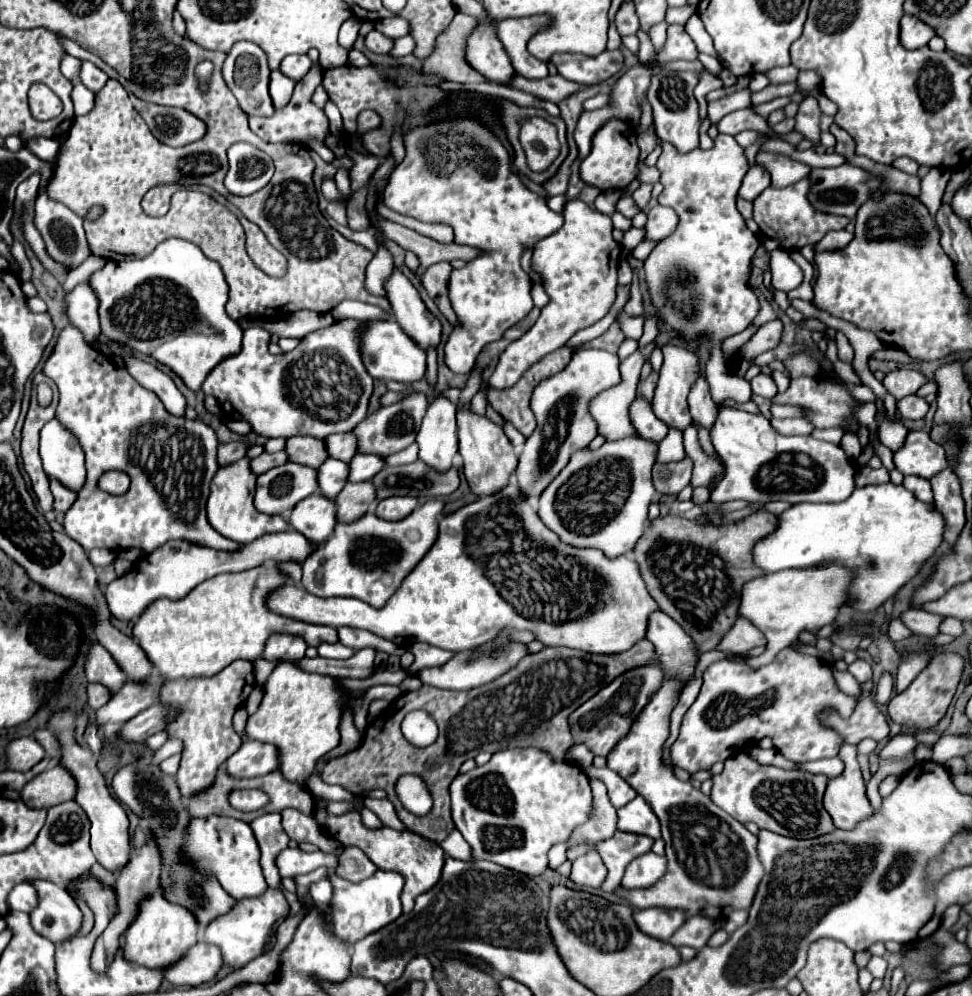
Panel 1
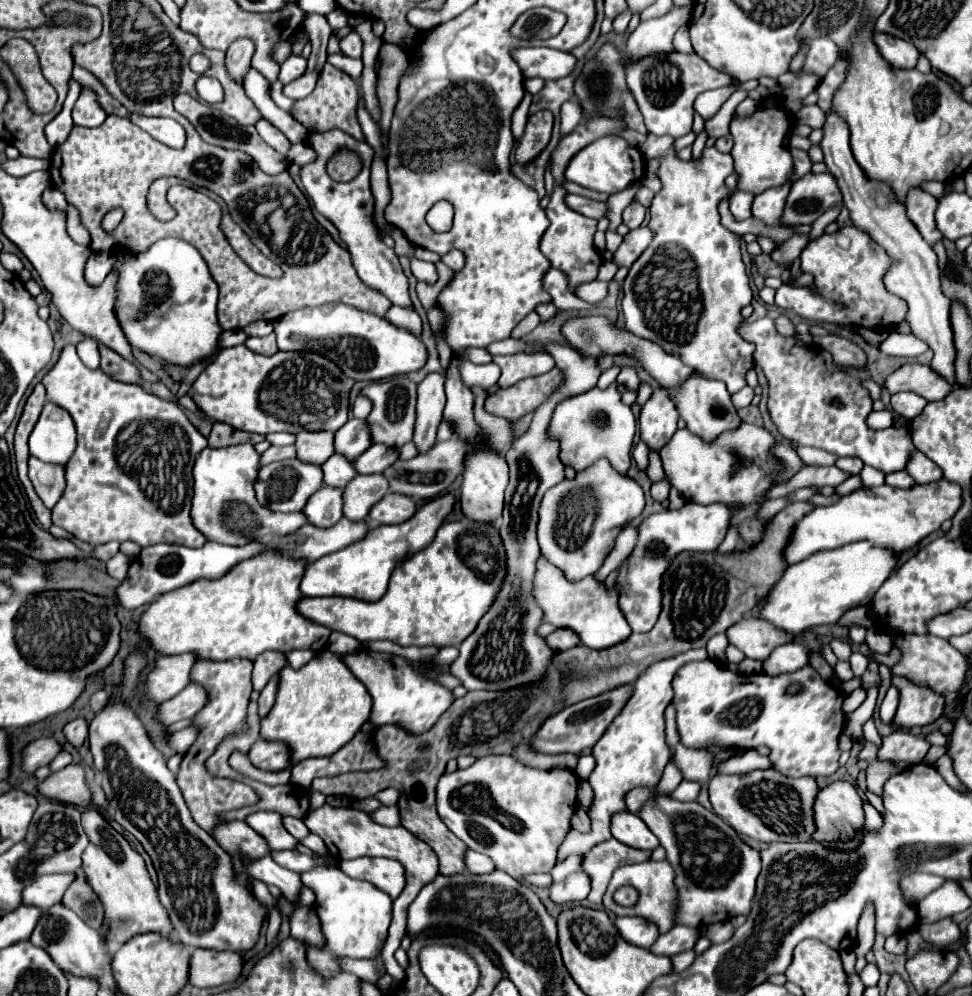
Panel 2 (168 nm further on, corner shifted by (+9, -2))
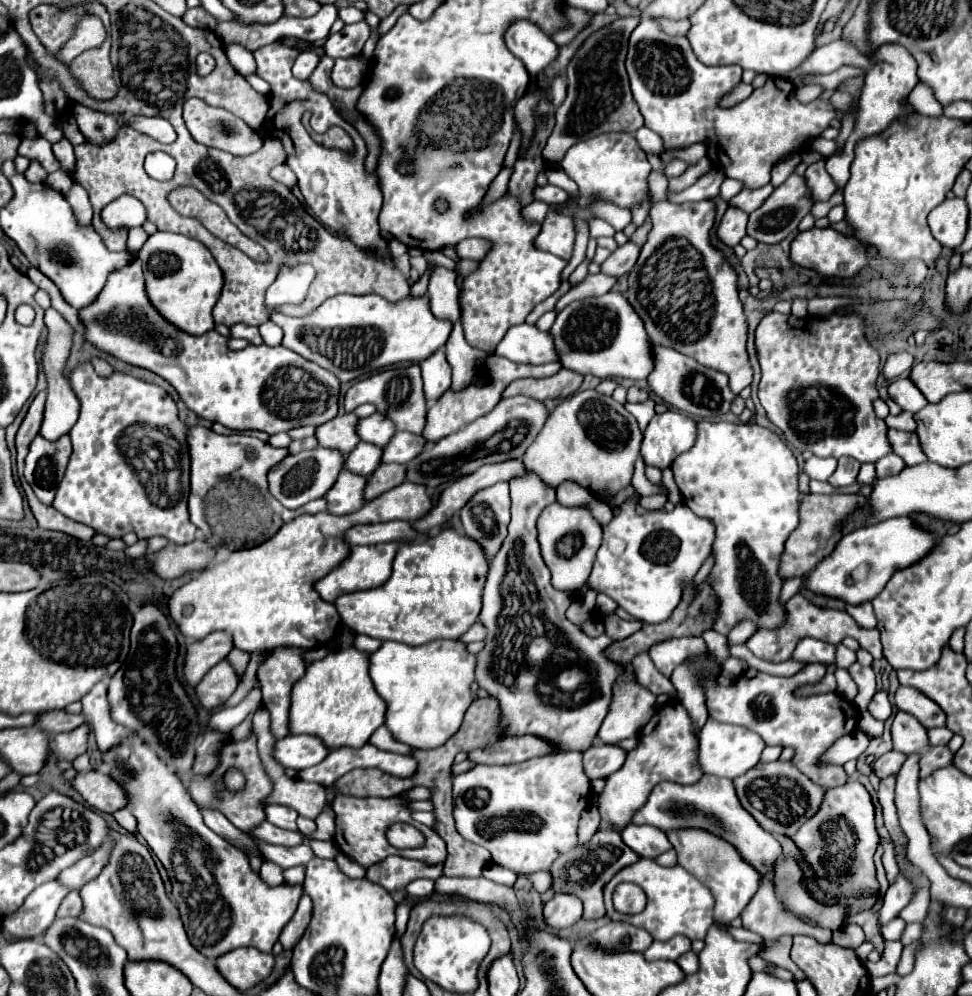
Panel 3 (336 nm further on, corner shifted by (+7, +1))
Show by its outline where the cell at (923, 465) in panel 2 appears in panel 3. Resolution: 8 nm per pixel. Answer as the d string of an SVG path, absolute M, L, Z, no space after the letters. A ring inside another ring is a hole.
M888 429L888 443L892 453L900 455L904 459L906 465L916 465L920 461L924 461L926 457L920 453L920 443L916 433L906 433L906 431L896 431L896 429Z

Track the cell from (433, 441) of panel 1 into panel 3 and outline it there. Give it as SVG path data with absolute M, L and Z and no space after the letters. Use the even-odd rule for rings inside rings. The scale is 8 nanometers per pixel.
M438 349L428 359L424 359L420 367L422 367L426 399L432 403L436 401L436 397L440 397L440 393L444 393L444 389L450 387L450 379L452 379L452 369L446 361L444 349Z

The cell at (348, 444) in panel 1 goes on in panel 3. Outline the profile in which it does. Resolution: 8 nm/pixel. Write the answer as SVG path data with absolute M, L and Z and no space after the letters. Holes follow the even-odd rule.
M374 413L374 415L366 417L366 419L360 419L358 433L360 433L360 439L362 441L368 441L368 443L374 443L374 445L384 447L394 437L396 427L382 413Z

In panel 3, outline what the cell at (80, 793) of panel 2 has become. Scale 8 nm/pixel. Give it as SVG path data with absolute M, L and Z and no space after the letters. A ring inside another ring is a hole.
M100 771L80 773L72 785L80 795L86 799L86 803L102 813L116 813L118 809L128 807L128 793L122 785L118 785L110 775Z

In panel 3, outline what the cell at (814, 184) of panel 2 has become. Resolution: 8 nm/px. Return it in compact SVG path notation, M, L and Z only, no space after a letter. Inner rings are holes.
M792 173L780 187L774 189L774 193L764 201L762 207L750 213L748 229L746 233L754 237L758 243L780 243L790 233L796 233L800 219L812 209L812 201L808 199L808 187L804 185L804 177Z

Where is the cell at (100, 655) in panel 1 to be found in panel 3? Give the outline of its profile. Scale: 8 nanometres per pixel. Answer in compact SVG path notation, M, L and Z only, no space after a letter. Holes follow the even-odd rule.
M132 735L128 745L118 745L104 753L102 759L110 767L110 775L132 793L132 805L128 809L138 819L138 833L148 841L168 871L172 895L190 943L208 959L218 959L238 947L256 947L270 953L284 925L296 913L300 895L304 893L302 885L282 883L270 887L264 883L252 871L244 851L204 825L198 805L178 775L164 761L158 761L156 751L138 737Z

